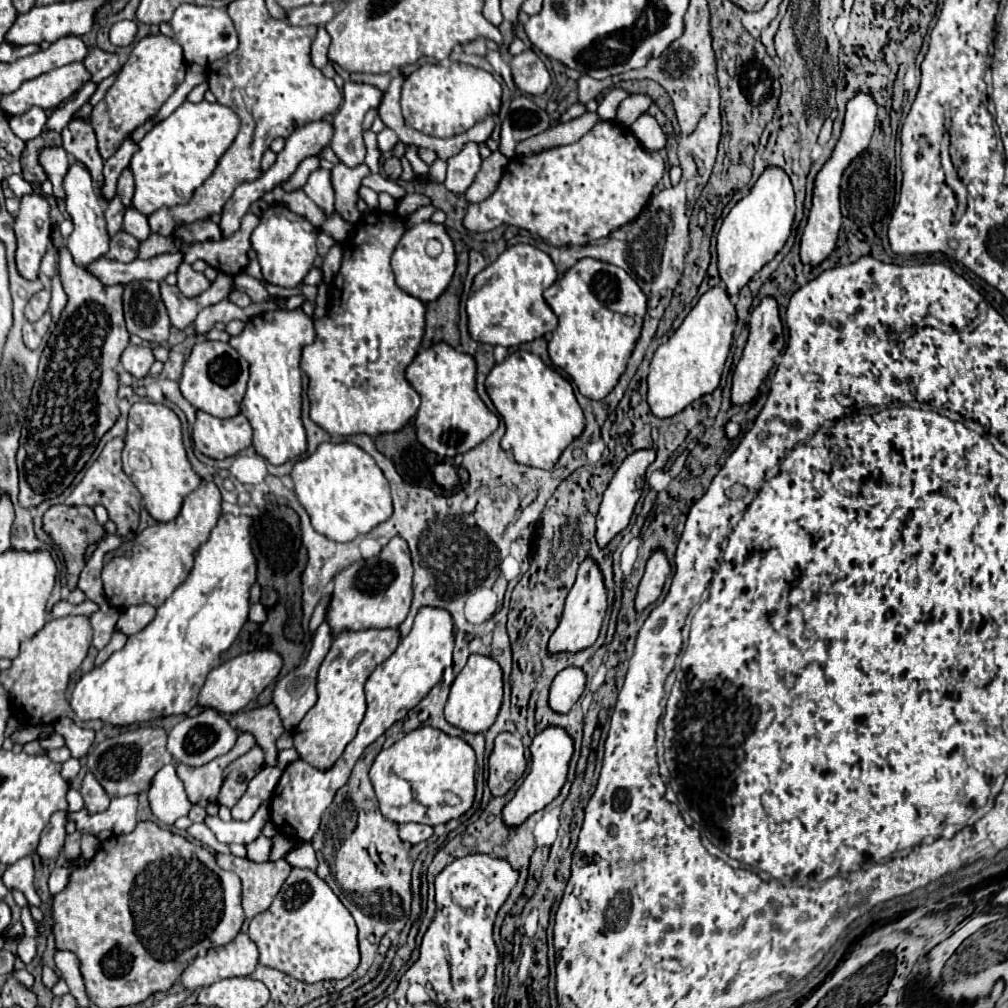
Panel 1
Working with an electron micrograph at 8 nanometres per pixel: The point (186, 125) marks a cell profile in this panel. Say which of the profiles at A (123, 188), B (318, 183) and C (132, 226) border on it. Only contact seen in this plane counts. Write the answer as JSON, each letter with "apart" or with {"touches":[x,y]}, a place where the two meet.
{"A":{"touches":[133,184]},"B":"apart","C":{"touches":[140,212]}}

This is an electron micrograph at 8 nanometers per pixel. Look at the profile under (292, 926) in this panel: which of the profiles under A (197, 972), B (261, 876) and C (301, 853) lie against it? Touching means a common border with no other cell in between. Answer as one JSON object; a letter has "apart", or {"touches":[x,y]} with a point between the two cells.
{"A":{"touches":[255,944]},"B":{"touches":[274,897]},"C":{"touches":[304,867]}}

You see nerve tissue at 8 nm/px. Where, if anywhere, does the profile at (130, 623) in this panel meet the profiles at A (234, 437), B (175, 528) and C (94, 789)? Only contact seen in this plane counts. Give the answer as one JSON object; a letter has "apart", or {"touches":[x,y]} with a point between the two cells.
{"A":"apart","B":{"touches":[138,604]},"C":"apart"}

